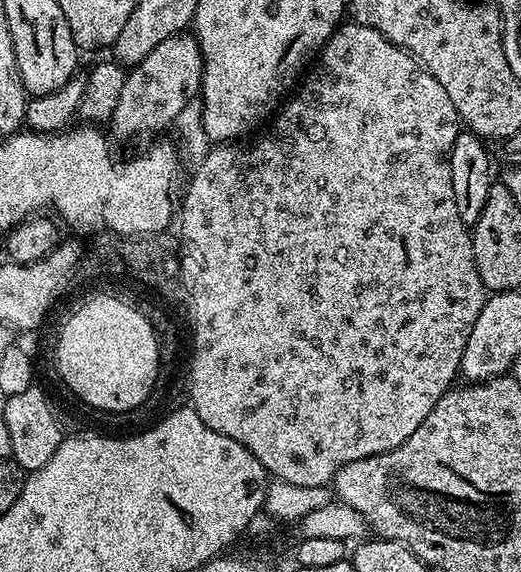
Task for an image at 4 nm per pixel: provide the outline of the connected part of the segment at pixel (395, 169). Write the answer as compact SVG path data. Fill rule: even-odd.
M353 21L343 22L339 26L338 30L334 32L334 36L318 52L313 60L313 67L314 72L310 76L308 76L309 74L305 76L305 79L307 78L306 84L304 84L304 79L301 86L297 88L297 91L299 90L298 99L292 100L287 107L285 104L273 116L272 122L269 124L269 127L271 126L270 132L267 135L259 134L257 136L259 139L251 147L241 147L243 144L238 141L211 146L204 158L193 168L194 176L191 177L190 184L186 187L186 196L183 199L181 196L180 199L180 219L182 215L180 262L182 278L188 284L188 301L190 297L188 319L198 334L198 344L192 348L197 354L194 378L190 380L188 390L188 396L191 399L189 402L192 404L194 412L198 414L200 421L204 421L204 425L208 425L208 429L216 429L216 433L224 433L224 437L232 437L232 441L240 441L240 445L244 445L244 449L248 449L248 453L252 453L252 457L256 457L256 461L260 461L260 465L264 465L267 476L280 481L288 481L292 485L325 487L344 465L348 465L352 461L360 461L364 457L388 453L392 449L404 445L404 441L408 441L408 437L412 437L412 433L416 433L420 421L424 421L424 417L428 417L428 413L432 413L436 401L440 401L440 397L444 397L444 393L450 390L452 384L459 378L468 333L472 333L472 325L476 325L476 317L480 317L480 309L487 301L488 292L486 286L480 281L480 273L476 269L474 240L467 224L463 223L459 211L456 210L456 193L452 193L449 153L458 136L460 120L448 93L444 93L444 85L440 85L440 81L436 81L436 77L432 77L432 73L424 70L403 47L397 47L376 29Z

